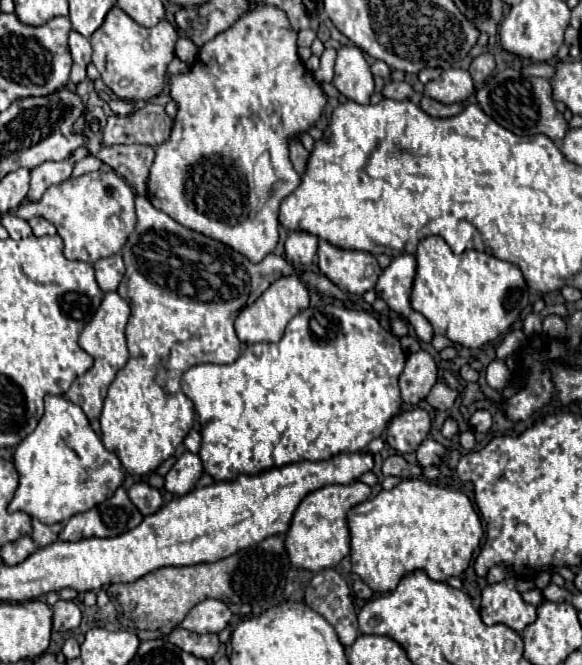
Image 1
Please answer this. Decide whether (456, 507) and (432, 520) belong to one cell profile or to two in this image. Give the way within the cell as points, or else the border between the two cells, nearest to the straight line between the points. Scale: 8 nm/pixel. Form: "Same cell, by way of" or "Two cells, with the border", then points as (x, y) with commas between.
Same cell, by way of (454, 512)

